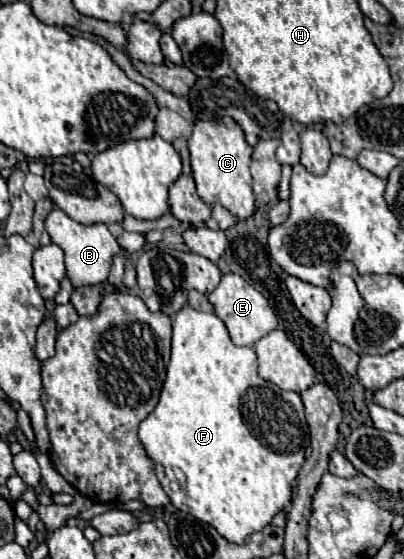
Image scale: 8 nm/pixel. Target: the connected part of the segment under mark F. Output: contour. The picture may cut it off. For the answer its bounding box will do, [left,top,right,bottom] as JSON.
[138,305,310,543]

